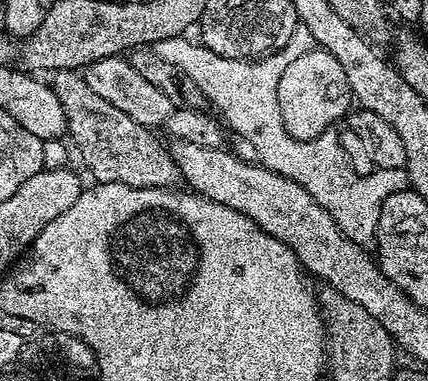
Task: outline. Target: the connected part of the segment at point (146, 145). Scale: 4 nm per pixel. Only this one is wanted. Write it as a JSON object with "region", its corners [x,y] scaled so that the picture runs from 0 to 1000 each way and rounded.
{"region":[[[187,186],[121,192],[119,228],[152,291],[159,365],[178,396],[180,388],[189,396],[189,420],[224,480],[318,493],[404,493],[423,472],[423,451],[409,436],[402,396],[393,386],[383,388],[357,360],[360,349],[315,320],[315,310],[287,299],[287,289],[259,278],[259,268],[231,257],[231,247],[203,226]]]}

